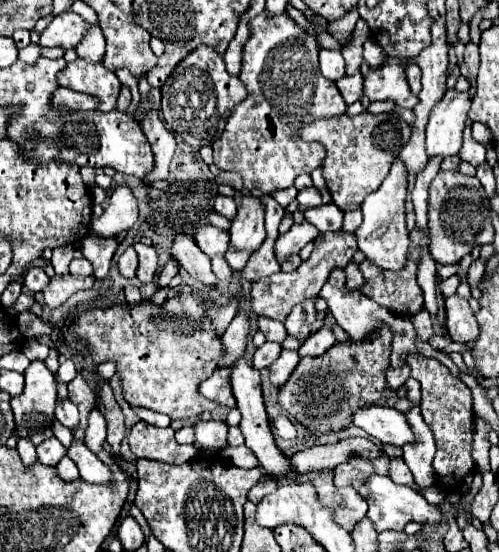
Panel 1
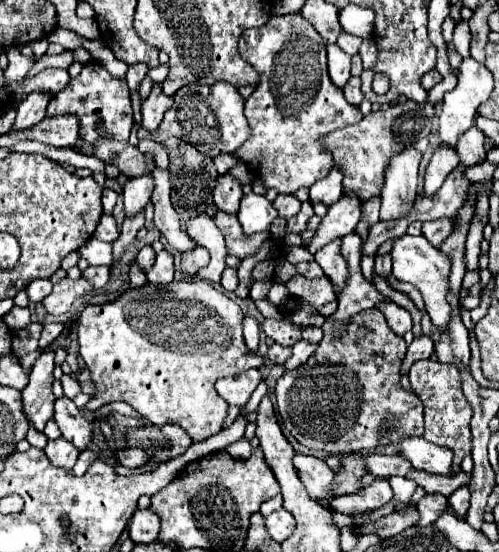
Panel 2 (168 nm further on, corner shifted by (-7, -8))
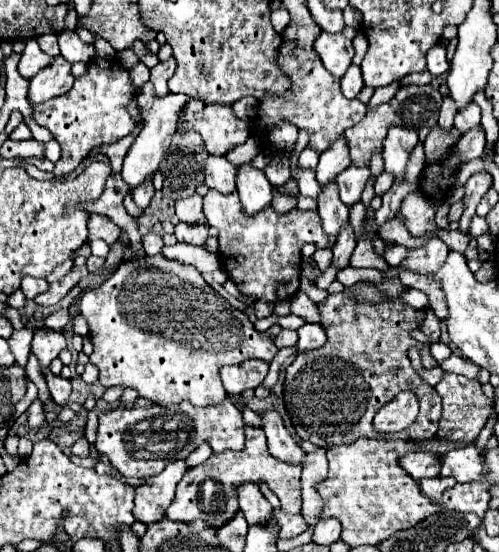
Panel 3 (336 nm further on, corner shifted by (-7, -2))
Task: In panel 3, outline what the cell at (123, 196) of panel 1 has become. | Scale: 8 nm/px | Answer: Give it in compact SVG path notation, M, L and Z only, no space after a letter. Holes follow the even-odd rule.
M147 81L139 95L137 95L137 103L139 103L139 111L141 111L141 117L143 117L143 129L139 131L139 135L135 137L135 143L131 145L127 157L125 157L125 163L123 163L123 179L131 185L131 187L137 187L143 183L145 177L153 175L167 151L167 147L171 145L171 137L175 135L175 127L177 127L177 121L179 121L179 113L183 111L183 107L187 105L187 95L165 95L165 97L157 97L155 95L155 89L153 89L153 83Z

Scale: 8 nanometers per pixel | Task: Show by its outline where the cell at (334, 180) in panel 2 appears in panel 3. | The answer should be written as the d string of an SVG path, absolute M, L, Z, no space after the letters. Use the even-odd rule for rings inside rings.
M339 137L327 151L321 153L319 157L319 165L317 165L317 181L319 185L325 185L327 181L335 179L343 169L347 169L351 165L349 159L349 147L347 147L347 139Z

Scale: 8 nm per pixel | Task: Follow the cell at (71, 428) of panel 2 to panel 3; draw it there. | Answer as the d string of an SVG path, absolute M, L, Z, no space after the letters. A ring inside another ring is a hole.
M49 367L43 369L43 375L45 375L45 379L47 379L47 385L49 385L49 391L51 391L53 401L55 401L59 407L67 405L69 395L71 395L71 381L67 381L67 379L63 379L63 377L59 377L59 375L53 375Z

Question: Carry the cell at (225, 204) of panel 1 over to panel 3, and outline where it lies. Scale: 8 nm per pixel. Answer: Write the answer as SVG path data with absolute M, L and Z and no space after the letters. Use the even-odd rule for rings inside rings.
M209 157L205 163L205 183L211 189L217 189L219 193L231 193L235 191L235 173L237 167L231 165L225 157Z

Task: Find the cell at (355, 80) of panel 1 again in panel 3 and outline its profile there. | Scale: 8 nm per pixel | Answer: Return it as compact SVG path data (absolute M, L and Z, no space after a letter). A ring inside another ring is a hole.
M351 65L347 69L347 73L341 77L341 89L343 89L343 95L347 99L355 99L357 93L363 89L363 77L361 77L361 69L359 65Z

